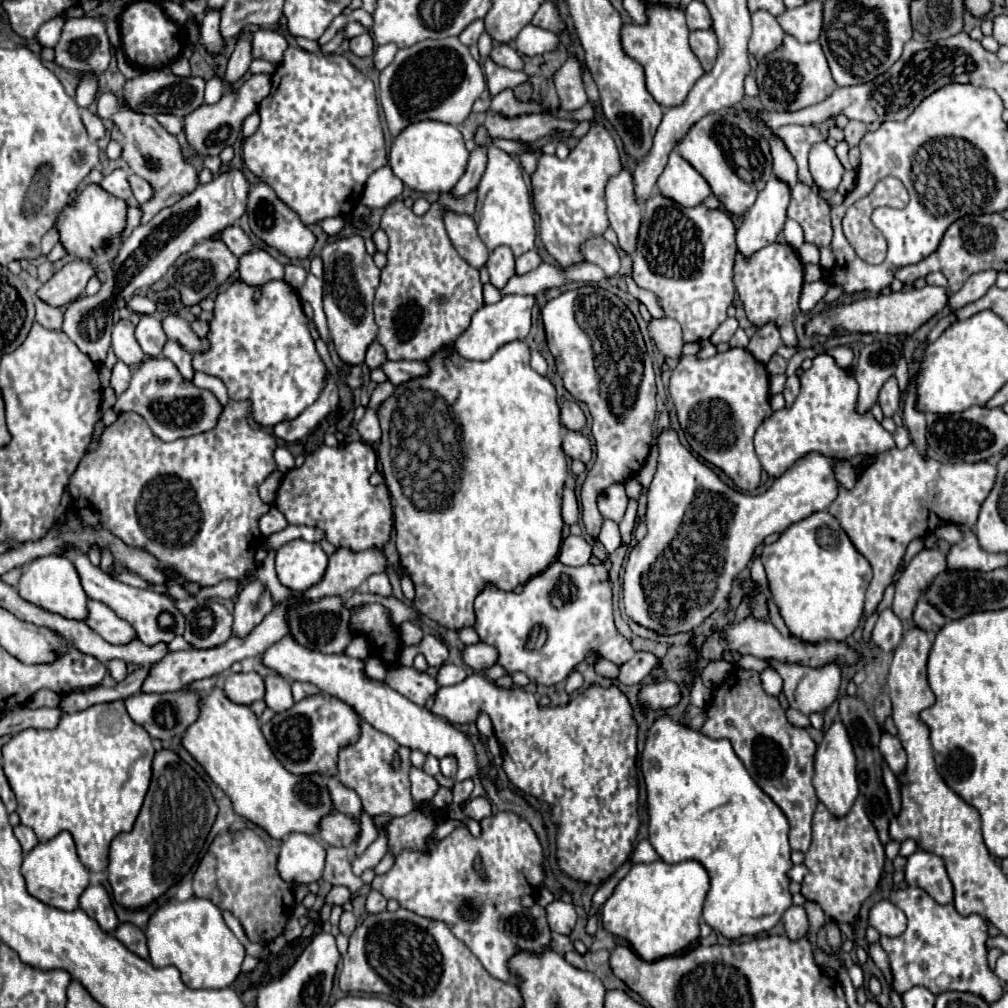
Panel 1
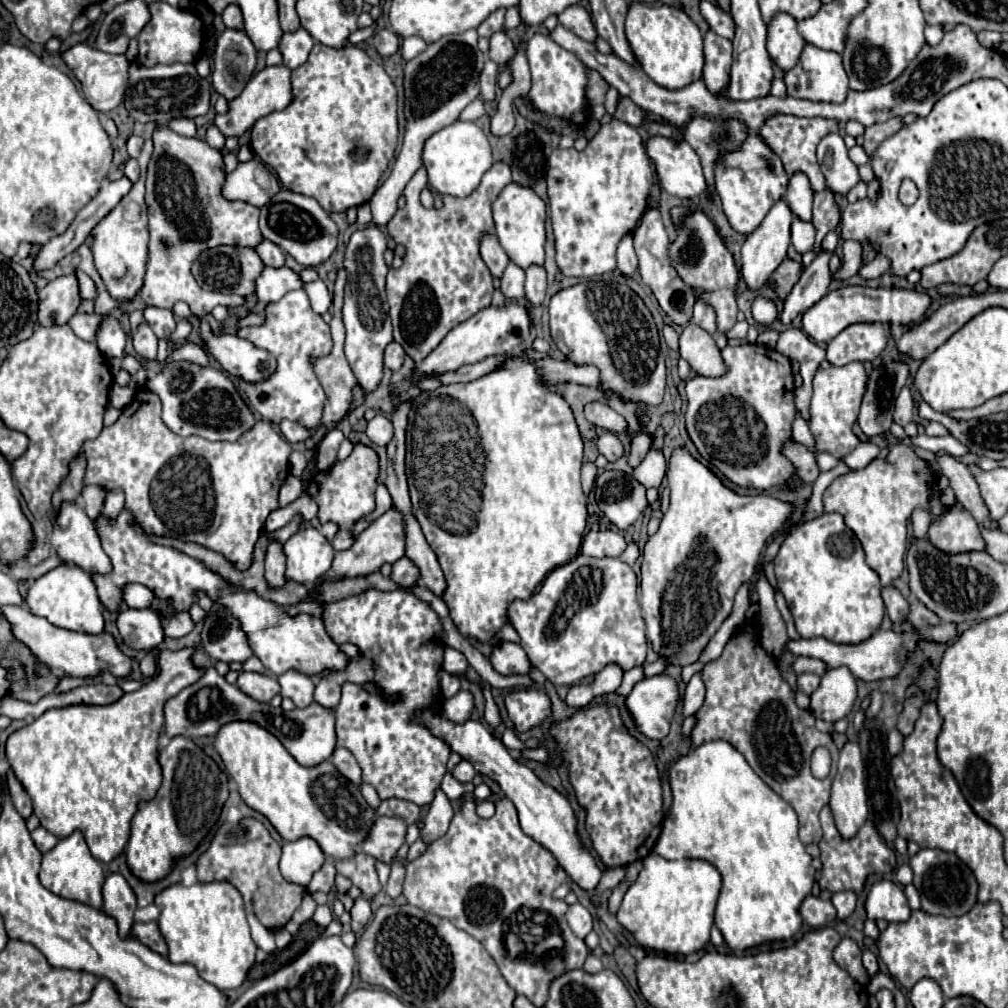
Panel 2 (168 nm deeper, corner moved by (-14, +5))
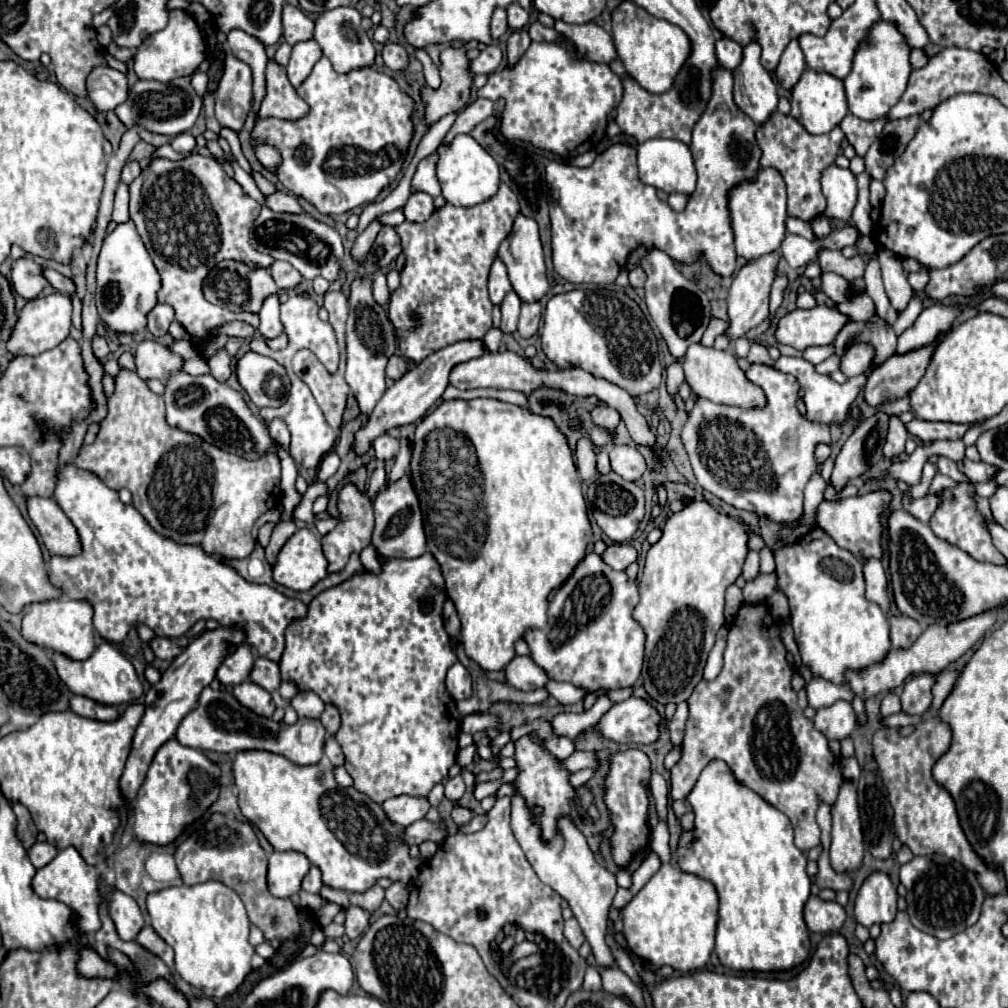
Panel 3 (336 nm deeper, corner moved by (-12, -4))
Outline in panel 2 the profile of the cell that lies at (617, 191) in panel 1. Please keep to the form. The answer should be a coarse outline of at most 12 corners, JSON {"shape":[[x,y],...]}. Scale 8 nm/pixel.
{"shape":[[657,209],[635,231],[643,283],[669,319],[691,321],[697,291],[669,259]]}

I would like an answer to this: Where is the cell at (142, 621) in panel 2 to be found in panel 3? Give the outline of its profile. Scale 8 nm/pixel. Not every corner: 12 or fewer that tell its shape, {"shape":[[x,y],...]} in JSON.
{"shape":[[155,636],[149,648],[157,658],[171,660],[183,652],[169,638]]}

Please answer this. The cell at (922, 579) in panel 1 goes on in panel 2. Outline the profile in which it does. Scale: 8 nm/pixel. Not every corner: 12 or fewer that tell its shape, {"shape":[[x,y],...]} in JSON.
{"shape":[[961,505],[945,509],[927,537],[947,553],[983,551],[979,525]]}

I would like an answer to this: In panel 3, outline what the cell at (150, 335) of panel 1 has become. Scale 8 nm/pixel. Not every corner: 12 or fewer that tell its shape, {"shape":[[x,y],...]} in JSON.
{"shape":[[157,304],[147,316],[147,330],[165,336],[173,308]]}

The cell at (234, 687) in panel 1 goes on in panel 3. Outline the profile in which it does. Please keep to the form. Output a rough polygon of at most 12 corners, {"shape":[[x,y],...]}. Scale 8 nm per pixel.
{"shape":[[255,682],[233,688],[235,698],[261,716],[273,716],[269,692]]}

